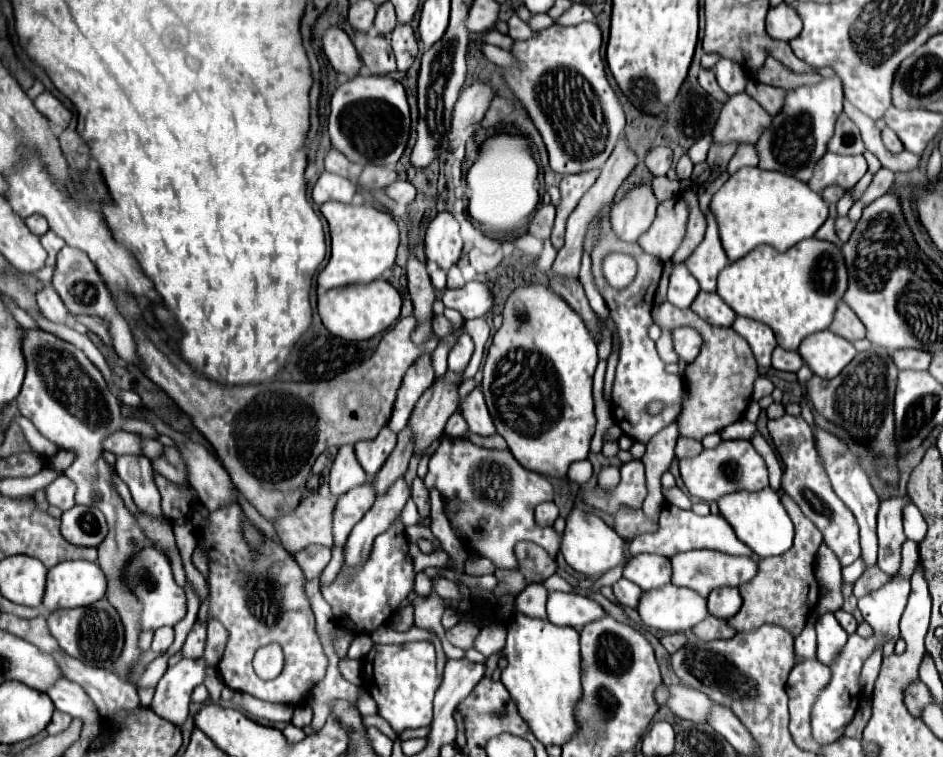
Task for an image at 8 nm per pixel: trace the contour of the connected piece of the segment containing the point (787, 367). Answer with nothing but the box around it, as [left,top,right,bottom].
[773,347,803,371]

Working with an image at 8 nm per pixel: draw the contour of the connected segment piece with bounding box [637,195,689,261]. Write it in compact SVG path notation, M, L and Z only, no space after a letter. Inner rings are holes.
M675 195L659 203L653 225L645 231L645 235L641 235L641 239L637 239L639 247L661 261L671 259L685 237L685 219L689 219L687 213L689 207L685 207L683 195Z

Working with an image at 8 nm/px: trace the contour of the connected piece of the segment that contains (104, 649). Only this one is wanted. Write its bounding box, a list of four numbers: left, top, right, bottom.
[47,599,123,669]

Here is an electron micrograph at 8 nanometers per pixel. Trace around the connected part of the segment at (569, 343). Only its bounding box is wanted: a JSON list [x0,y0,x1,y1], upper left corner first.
[481,285,599,479]

